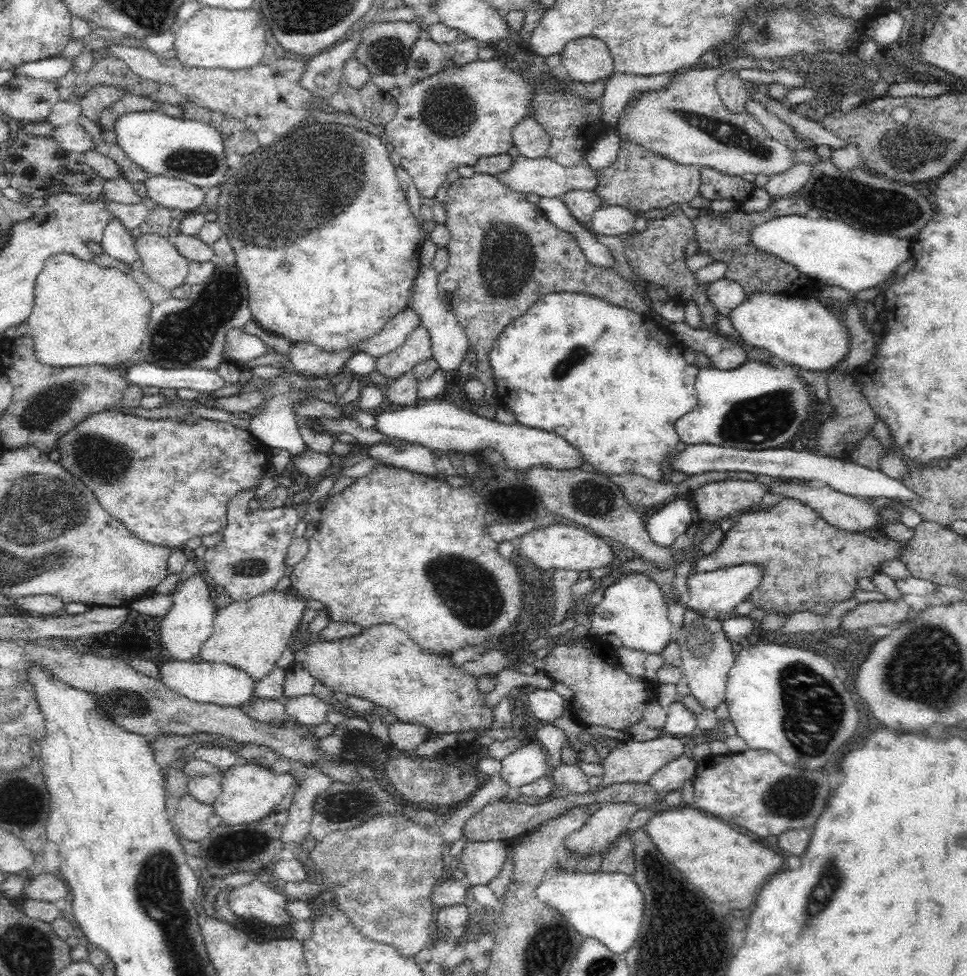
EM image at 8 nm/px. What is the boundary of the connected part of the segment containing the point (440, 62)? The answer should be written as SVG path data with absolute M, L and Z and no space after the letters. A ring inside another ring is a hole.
M418 38L412 44L405 74L412 79L424 79L441 72L447 63L441 44L432 39Z

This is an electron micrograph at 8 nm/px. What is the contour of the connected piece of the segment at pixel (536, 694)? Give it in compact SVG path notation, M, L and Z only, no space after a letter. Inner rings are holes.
M536 689L531 692L528 696L527 708L529 709L527 720L531 723L552 723L567 709L565 700L549 689Z

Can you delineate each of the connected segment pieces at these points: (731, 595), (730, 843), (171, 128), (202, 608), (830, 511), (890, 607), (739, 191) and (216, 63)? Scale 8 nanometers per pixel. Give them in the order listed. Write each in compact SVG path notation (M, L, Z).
M741 564L720 568L713 572L694 572L688 578L688 587L690 587L688 610L696 611L698 615L704 615L709 610L716 610L718 613L734 613L735 607L752 594L760 584L761 578L761 568L756 564Z
M690 805L666 809L649 817L644 830L666 861L670 861L694 886L698 886L716 904L728 904L728 908L748 910L758 890L766 880L780 873L782 858L760 846L754 838L742 836L736 828L725 824L717 817L708 816Z
M159 110L128 112L117 118L113 132L116 133L117 146L150 177L162 175L178 178L208 189L221 186L224 174L228 172L222 136L203 122L182 120Z
M196 574L190 578L176 594L174 594L174 606L168 610L162 622L162 644L170 658L176 661L198 661L199 654L205 640L212 634L213 624L217 608L213 603L209 588L206 588L204 578Z
M802 482L780 484L776 492L782 492L784 497L789 499L801 500L806 506L815 510L824 520L828 521L828 524L839 528L839 530L846 532L858 532L858 530L868 530L868 528L876 530L876 526L880 524L876 508L872 508L870 503L862 502L862 498L854 498L852 495L844 494L826 485L811 486L809 484L808 486L802 486Z
M902 598L896 601L885 599L884 601L864 602L841 618L838 632L854 632L874 625L895 626L907 620L911 614L911 608Z
M701 167L699 171L701 180L699 195L707 203L723 199L744 203L756 188L754 182L728 176L711 168Z
M202 6L188 13L174 30L175 58L188 68L239 70L260 63L266 48L266 28L254 8L229 11Z

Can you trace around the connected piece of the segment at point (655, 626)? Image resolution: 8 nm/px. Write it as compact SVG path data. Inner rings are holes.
M628 573L618 578L606 588L602 601L589 611L589 615L592 622L588 634L613 633L621 640L621 646L633 651L658 654L671 639L672 624L662 590L651 577L642 573Z

